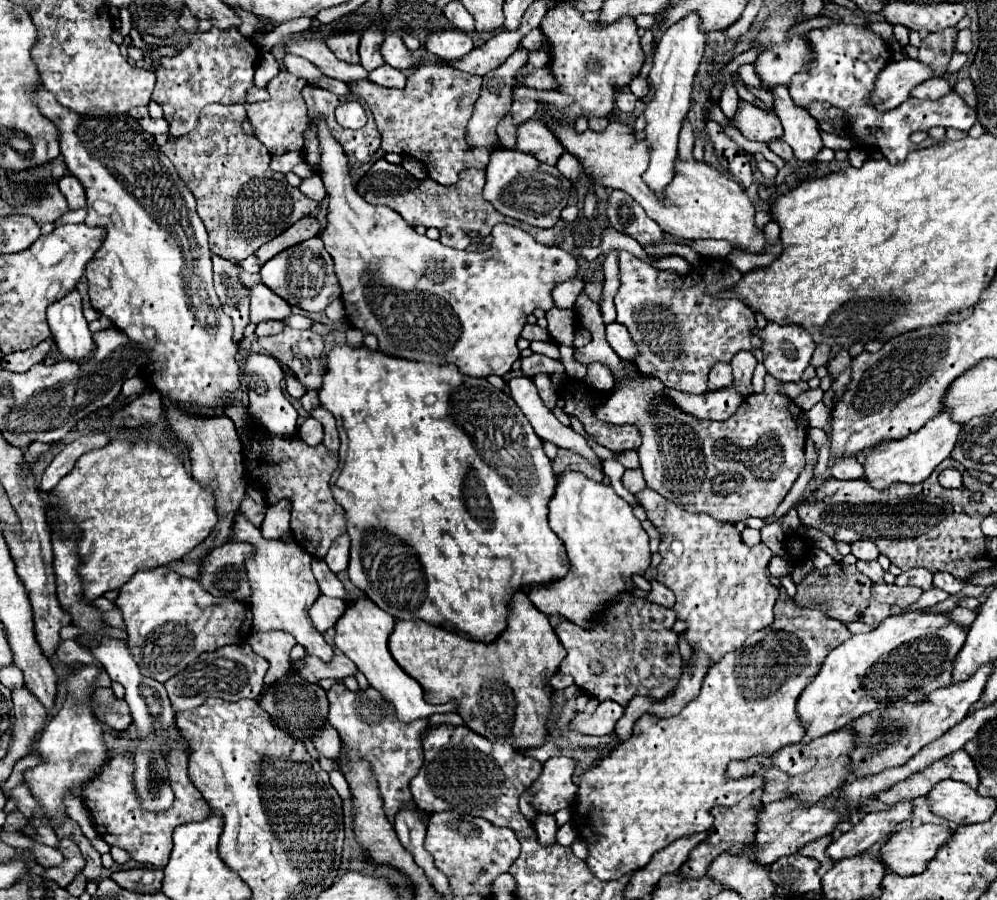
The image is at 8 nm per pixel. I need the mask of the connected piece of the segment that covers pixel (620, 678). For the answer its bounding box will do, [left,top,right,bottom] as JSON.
[556,591,682,707]

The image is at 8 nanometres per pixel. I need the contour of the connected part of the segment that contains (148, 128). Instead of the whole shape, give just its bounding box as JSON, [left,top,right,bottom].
[140,117,168,135]

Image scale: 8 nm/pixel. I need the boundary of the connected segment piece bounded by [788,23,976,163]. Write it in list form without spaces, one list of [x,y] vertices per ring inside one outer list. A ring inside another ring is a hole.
[[[838,23],[822,29],[812,29],[808,33],[808,43],[814,51],[814,61],[808,71],[792,77],[792,83],[788,87],[792,101],[804,109],[808,109],[812,101],[822,101],[844,111],[848,115],[846,135],[854,139],[858,143],[856,147],[864,151],[878,149],[890,163],[904,163],[906,155],[918,148],[910,141],[912,133],[930,131],[936,125],[968,131],[976,123],[976,111],[970,109],[956,91],[954,95],[946,95],[938,101],[910,97],[894,109],[876,109],[870,103],[870,95],[878,73],[890,63],[892,53],[888,43],[884,43],[880,35],[864,25]]]

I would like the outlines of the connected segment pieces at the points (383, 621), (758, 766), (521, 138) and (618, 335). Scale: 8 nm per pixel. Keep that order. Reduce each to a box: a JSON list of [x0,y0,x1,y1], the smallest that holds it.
[[334,599,458,721],[728,727,856,807],[516,119,564,165],[606,323,638,363]]

